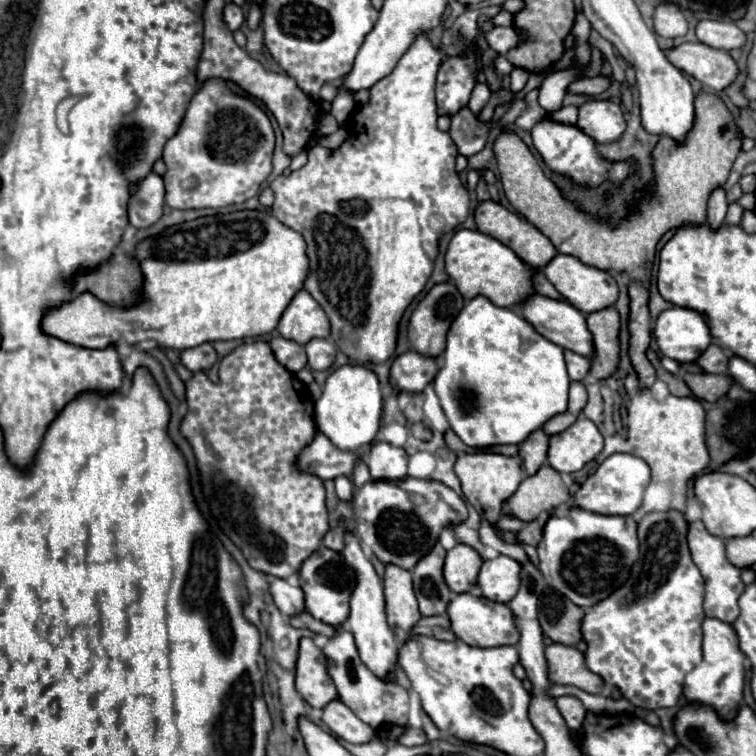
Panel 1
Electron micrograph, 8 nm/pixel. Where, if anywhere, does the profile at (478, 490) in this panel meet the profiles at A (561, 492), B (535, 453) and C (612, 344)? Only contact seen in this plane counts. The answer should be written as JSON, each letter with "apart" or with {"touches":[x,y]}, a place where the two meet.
{"A":{"touches":[513,493]},"B":{"touches":[521,465]},"C":"apart"}

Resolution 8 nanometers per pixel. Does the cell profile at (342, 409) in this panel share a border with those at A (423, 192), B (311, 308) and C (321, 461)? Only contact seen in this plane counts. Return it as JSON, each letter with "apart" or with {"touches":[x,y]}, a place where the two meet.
{"A":{"touches":[359,363]},"B":"apart","C":{"touches":[335,446]}}

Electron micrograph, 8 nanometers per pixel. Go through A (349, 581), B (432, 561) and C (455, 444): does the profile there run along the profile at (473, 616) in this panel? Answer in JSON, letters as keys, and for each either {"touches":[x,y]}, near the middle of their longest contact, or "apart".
{"A":"apart","B":{"touches":[449,603]},"C":"apart"}

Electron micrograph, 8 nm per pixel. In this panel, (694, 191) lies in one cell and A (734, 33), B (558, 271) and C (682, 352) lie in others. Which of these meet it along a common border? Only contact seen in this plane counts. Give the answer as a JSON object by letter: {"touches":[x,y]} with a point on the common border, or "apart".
{"A":"apart","B":{"touches":[585,263]},"C":{"touches":[652,332]}}

